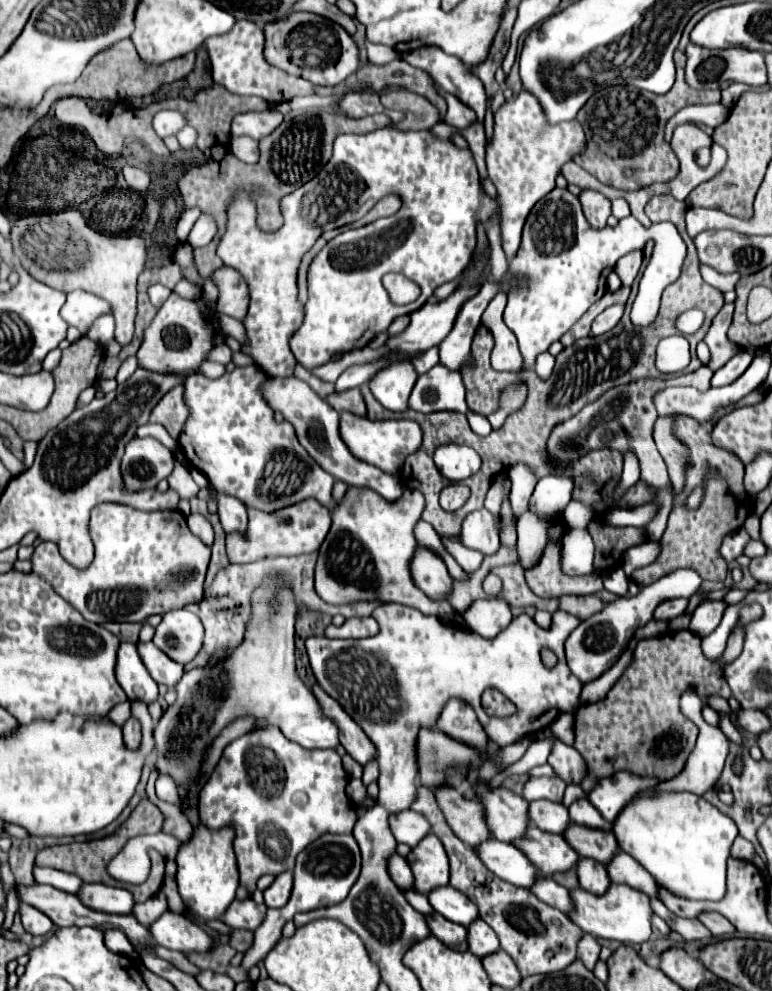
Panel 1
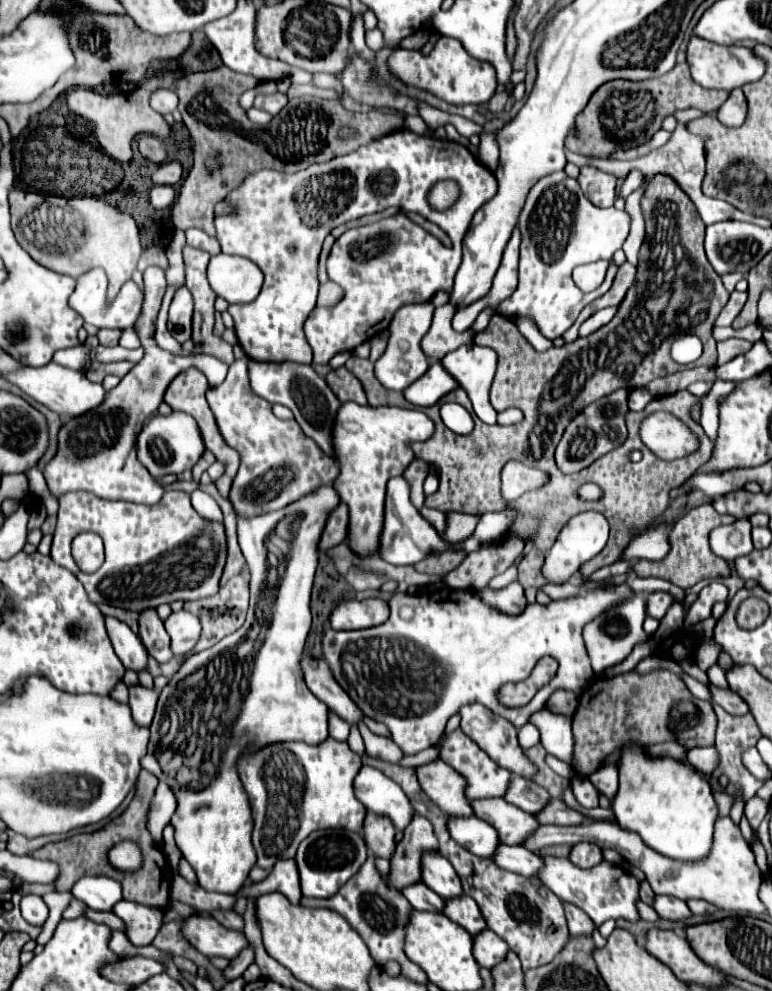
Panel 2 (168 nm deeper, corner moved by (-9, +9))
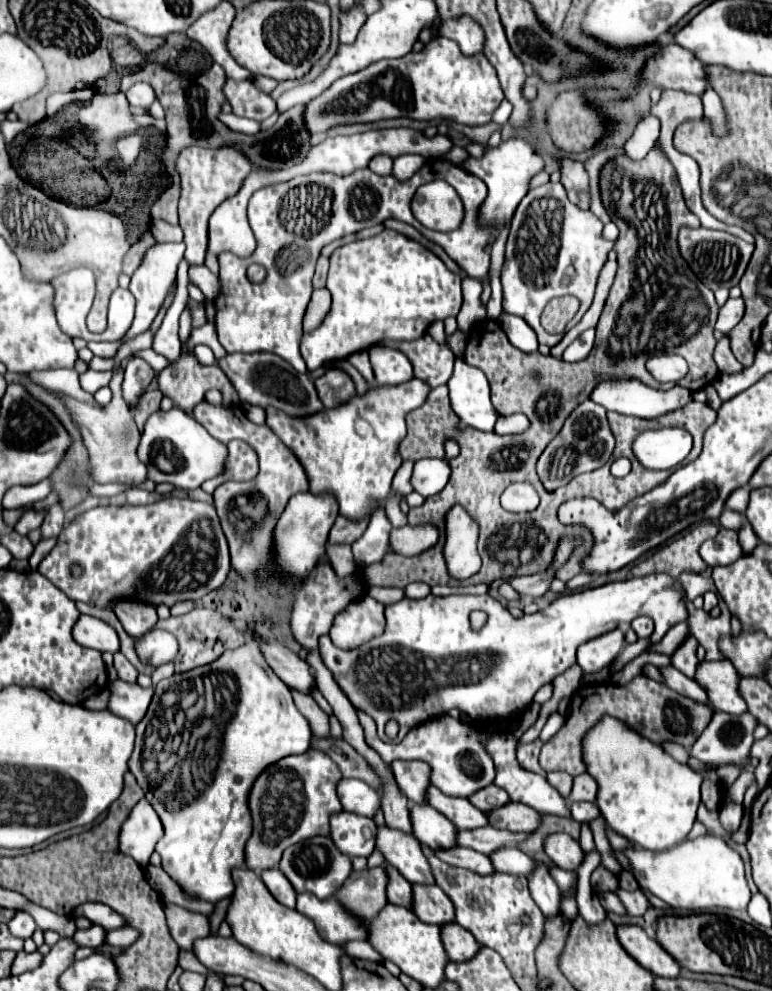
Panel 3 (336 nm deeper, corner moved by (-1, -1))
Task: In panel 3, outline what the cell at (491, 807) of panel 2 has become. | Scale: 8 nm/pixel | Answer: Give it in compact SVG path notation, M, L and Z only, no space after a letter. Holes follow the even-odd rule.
M429 787L429 805L449 817L457 825L457 829L479 829L489 825L487 813L481 813L481 809L473 807L469 799L449 797L437 787Z

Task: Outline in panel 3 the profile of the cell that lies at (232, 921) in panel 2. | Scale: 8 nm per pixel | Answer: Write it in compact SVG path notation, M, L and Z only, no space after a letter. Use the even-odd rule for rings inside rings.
M173 903L165 905L165 913L167 913L169 931L175 939L175 943L179 947L183 947L185 951L191 949L195 939L209 937L213 933L211 931L211 919L203 913L193 913L193 911L183 909L179 905L173 905Z

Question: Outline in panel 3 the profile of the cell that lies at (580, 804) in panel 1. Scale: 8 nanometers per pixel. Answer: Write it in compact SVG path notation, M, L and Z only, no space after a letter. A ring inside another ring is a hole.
M575 801L571 803L571 815L575 821L579 823L587 823L587 821L593 821L595 817L599 817L599 809L595 803L585 803L585 801Z

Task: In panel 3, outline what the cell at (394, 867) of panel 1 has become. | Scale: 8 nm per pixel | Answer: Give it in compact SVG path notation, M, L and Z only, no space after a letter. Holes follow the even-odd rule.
M355 813L331 817L331 839L349 857L369 857L377 847L377 823Z

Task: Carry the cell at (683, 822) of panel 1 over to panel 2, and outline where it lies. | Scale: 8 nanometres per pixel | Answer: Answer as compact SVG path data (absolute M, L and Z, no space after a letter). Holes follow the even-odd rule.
M637 743L623 745L619 755L619 789L611 805L617 823L637 833L647 847L671 859L689 861L709 855L717 805L707 775L673 757L651 757Z

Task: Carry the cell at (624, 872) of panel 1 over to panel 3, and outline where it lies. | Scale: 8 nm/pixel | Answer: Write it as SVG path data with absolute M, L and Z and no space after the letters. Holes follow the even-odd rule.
M587 823L581 827L581 839L579 839L579 845L581 845L581 849L583 849L585 853L591 853L591 851L595 849L593 835L591 835L591 829L589 829Z

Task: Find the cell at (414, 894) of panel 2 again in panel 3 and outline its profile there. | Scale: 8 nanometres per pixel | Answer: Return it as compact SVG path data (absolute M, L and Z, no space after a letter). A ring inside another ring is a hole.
M389 865L387 869L389 873L389 885L387 885L387 899L393 905L405 907L405 909L413 909L413 893L411 893L411 883L405 881L405 877L401 877L401 873Z

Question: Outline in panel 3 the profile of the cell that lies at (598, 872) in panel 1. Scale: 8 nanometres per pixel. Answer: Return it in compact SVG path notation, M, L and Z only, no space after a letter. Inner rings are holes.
M565 833L551 835L545 841L545 853L551 861L555 861L557 867L561 867L565 871L577 871L585 859L585 853L579 847L579 843Z

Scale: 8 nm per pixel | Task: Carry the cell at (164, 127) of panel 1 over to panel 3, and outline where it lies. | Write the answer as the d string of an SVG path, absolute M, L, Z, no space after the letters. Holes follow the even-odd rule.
M135 83L125 95L127 95L127 101L139 109L149 109L153 105L153 101L157 99L153 87L147 83Z

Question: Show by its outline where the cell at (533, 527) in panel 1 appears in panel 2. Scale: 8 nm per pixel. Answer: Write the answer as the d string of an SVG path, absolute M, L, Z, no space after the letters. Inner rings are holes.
M515 581L511 585L507 585L505 589L493 591L493 589L481 589L477 591L481 595L481 599L485 599L485 603L509 613L509 615L517 615L525 609L527 601L525 601L525 593L523 587Z

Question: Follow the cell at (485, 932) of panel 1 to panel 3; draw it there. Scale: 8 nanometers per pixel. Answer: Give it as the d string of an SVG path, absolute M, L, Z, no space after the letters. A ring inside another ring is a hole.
M413 885L413 913L431 925L447 925L455 923L455 909L451 899L435 885Z

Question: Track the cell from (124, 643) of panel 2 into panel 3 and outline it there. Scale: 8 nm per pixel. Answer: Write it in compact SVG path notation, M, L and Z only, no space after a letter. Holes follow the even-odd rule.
M81 615L79 621L73 627L73 637L79 645L89 647L89 649L97 649L101 653L119 653L121 645L119 645L119 637L115 633L115 629L111 625L107 625L101 619L89 617L89 615Z

